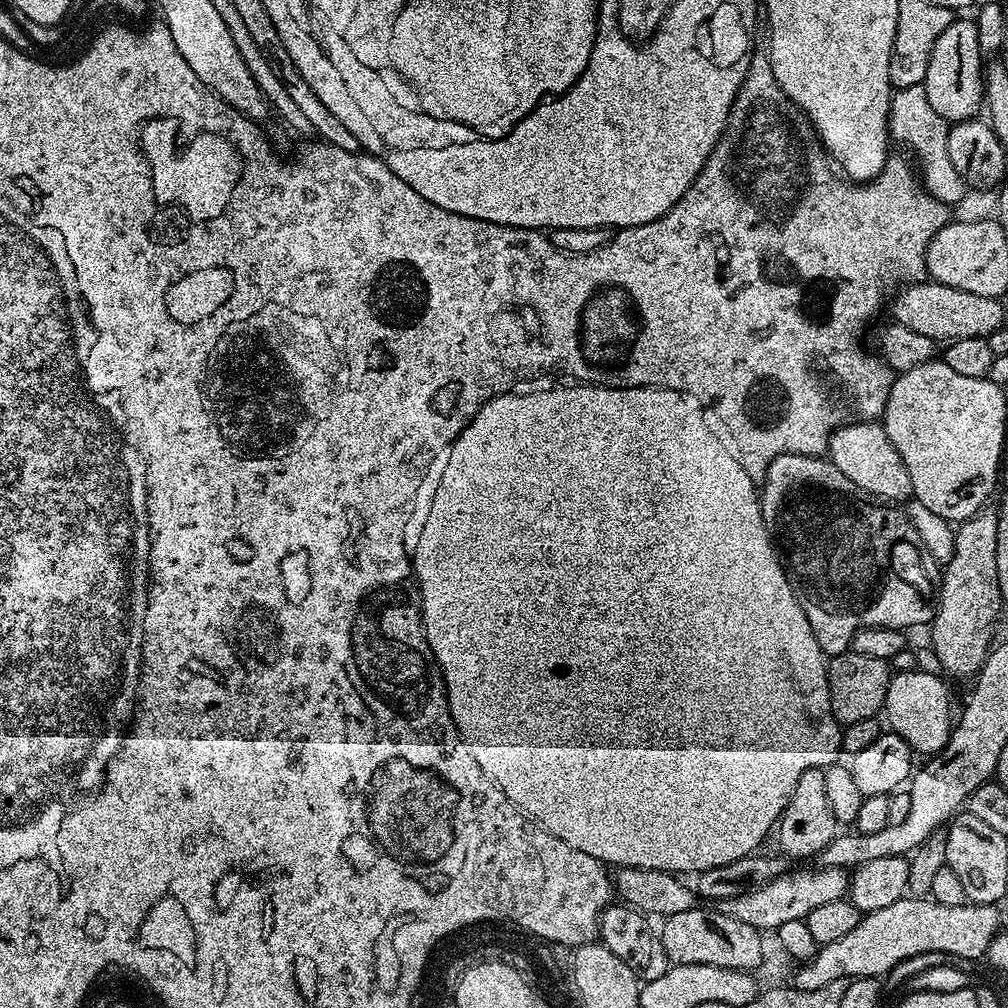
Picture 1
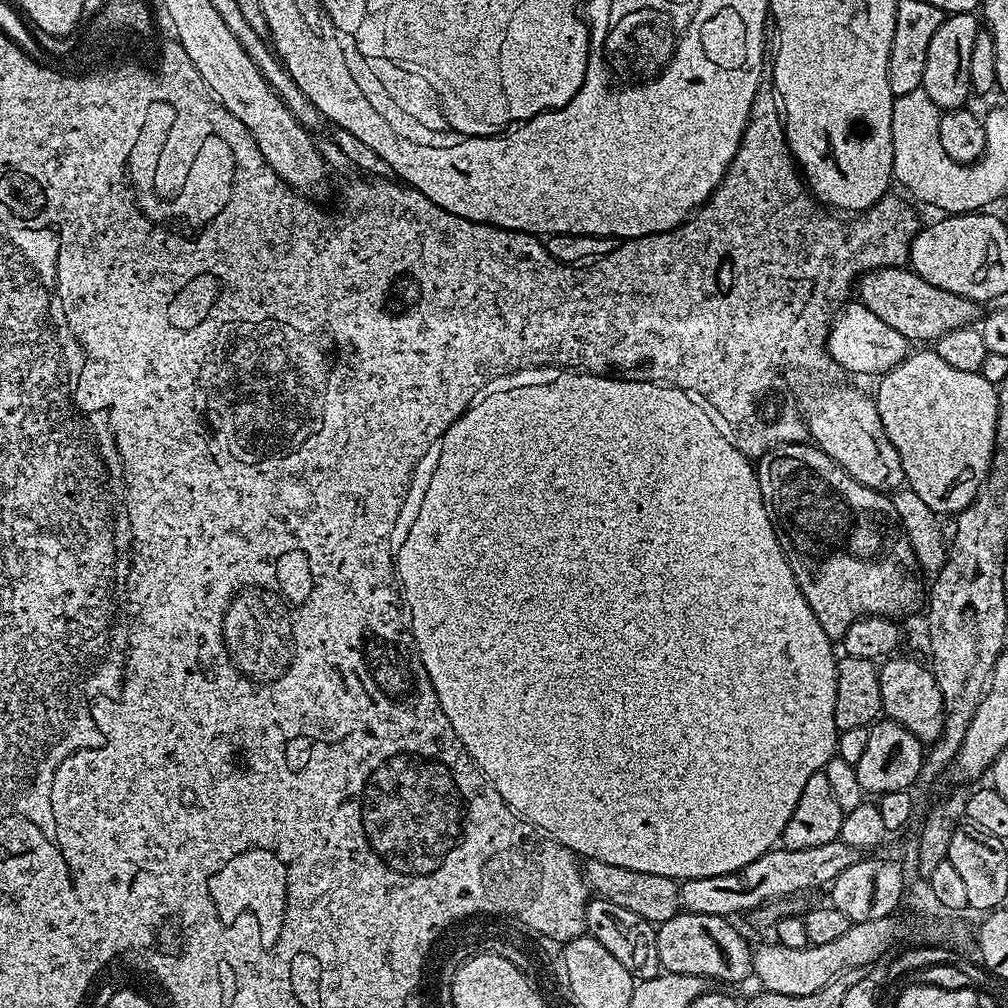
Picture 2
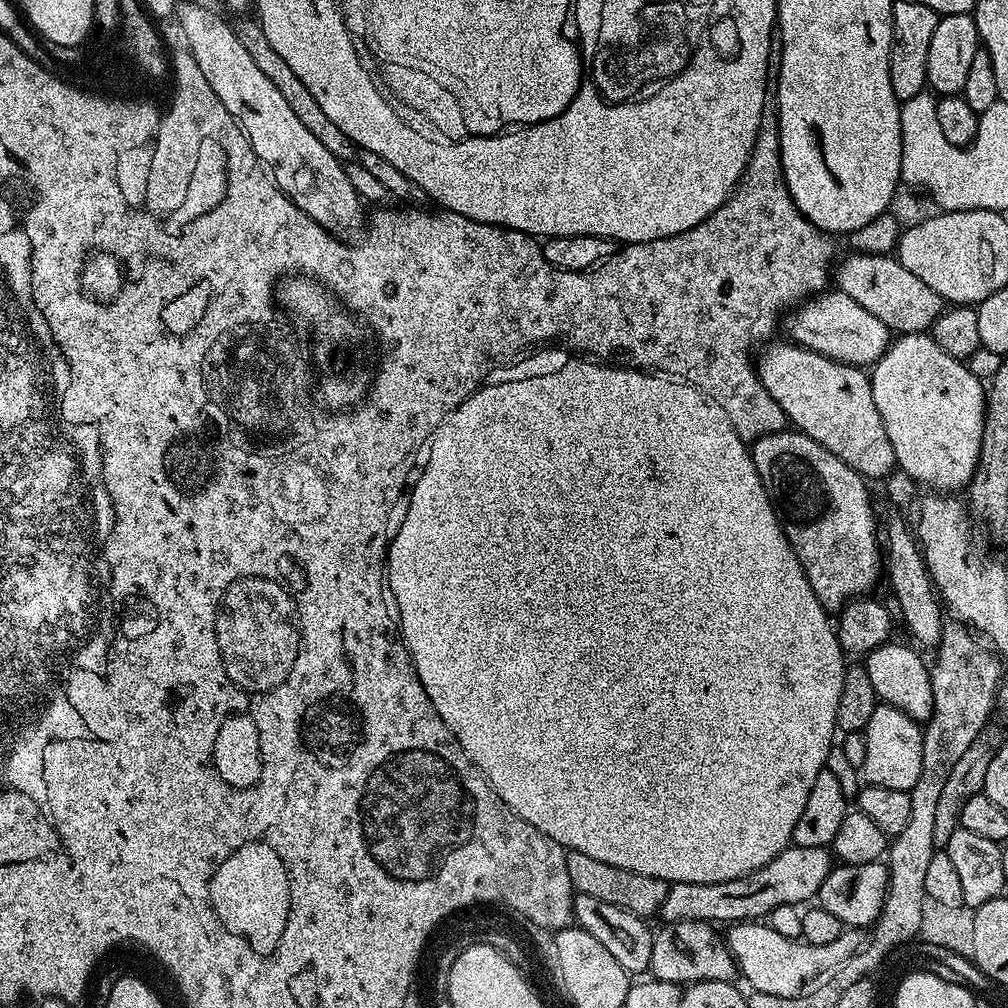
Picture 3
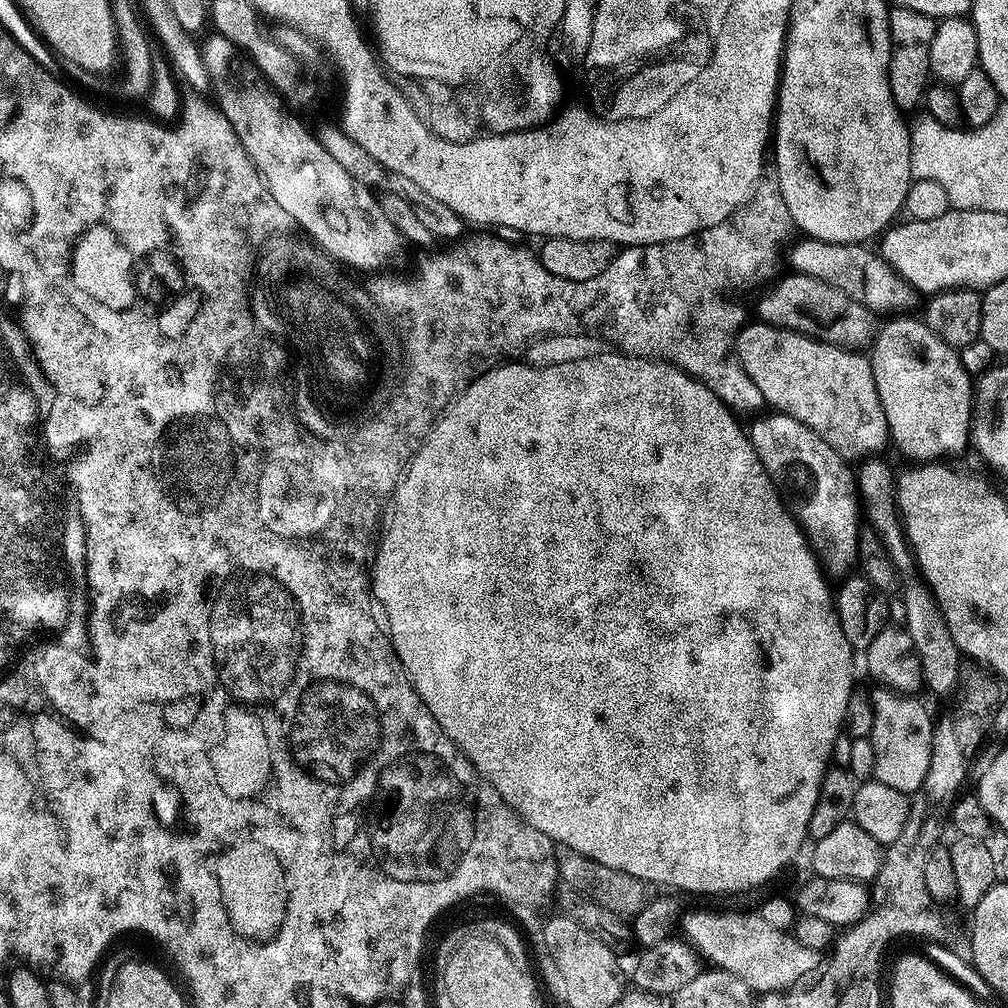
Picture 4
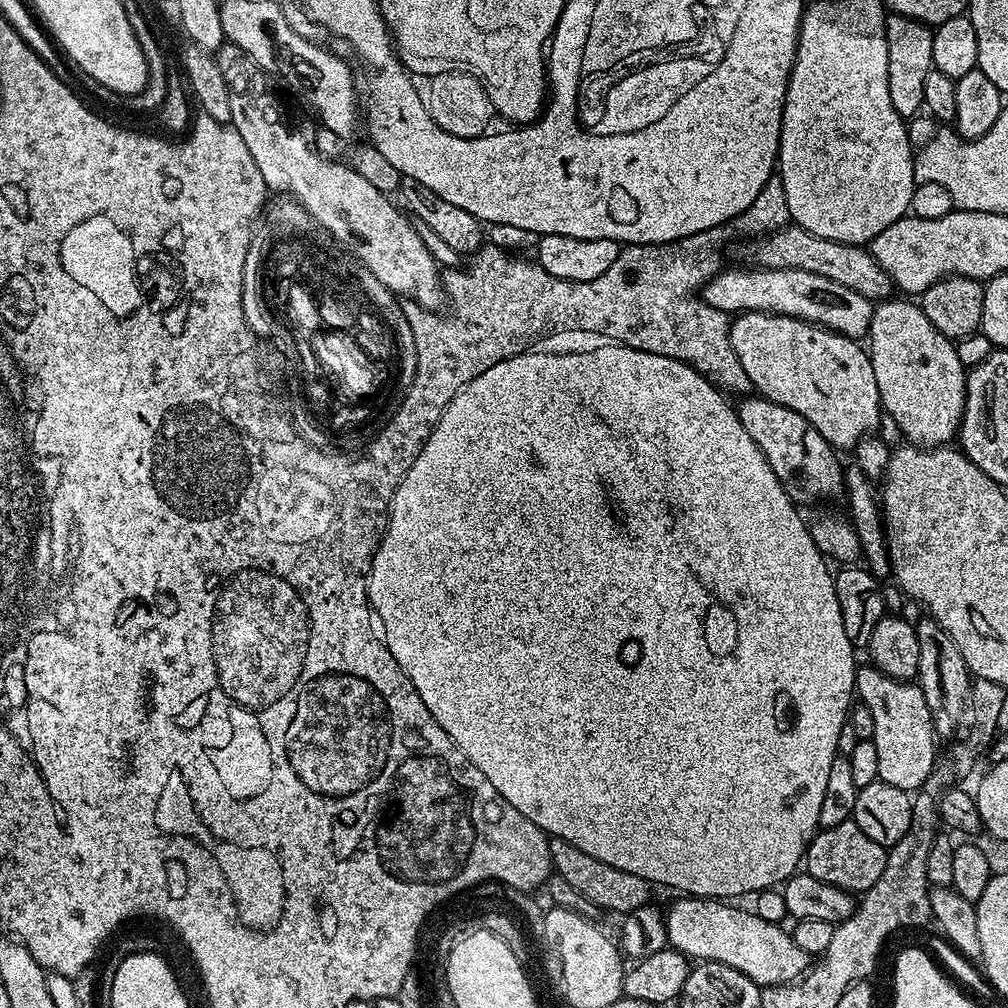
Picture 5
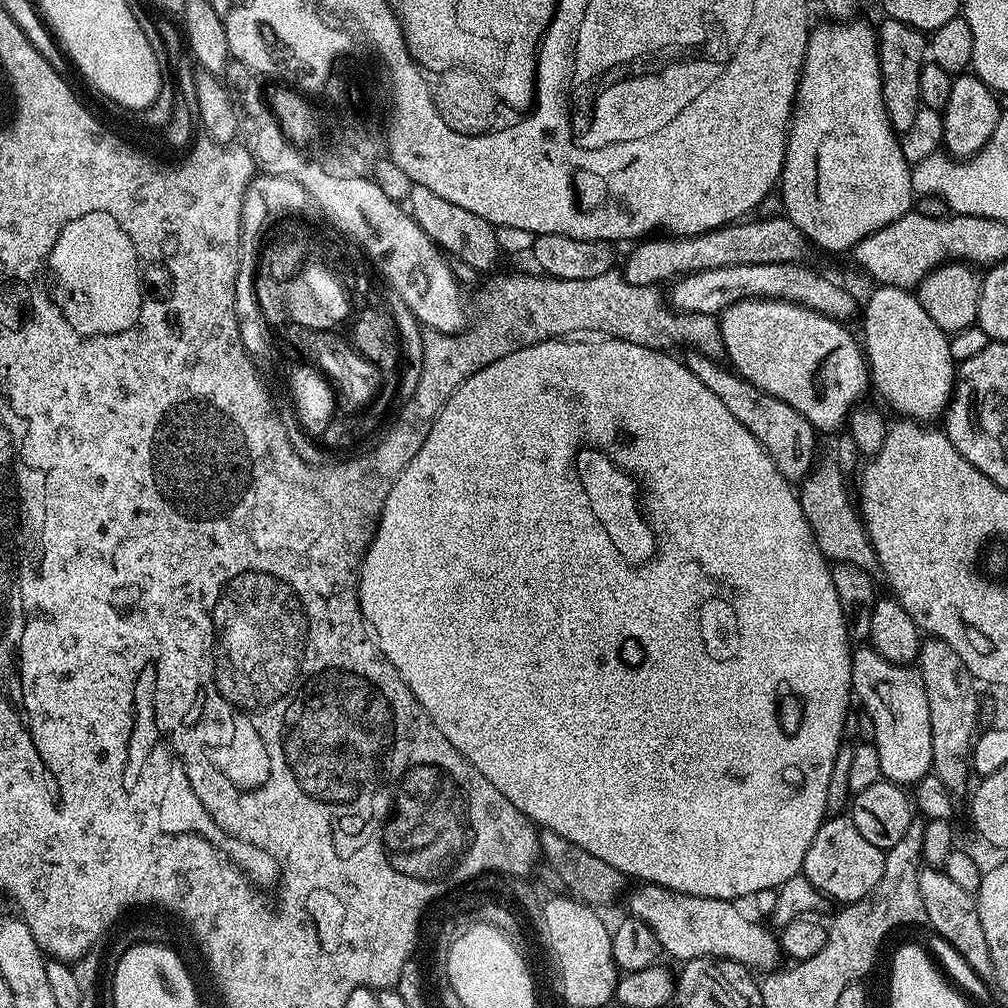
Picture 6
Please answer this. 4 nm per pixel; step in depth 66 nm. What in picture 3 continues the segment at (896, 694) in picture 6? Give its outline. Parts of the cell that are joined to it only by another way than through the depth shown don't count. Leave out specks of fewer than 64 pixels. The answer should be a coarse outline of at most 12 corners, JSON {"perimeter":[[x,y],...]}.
{"perimeter":[[880,702],[863,730],[865,785],[911,793],[921,725]]}

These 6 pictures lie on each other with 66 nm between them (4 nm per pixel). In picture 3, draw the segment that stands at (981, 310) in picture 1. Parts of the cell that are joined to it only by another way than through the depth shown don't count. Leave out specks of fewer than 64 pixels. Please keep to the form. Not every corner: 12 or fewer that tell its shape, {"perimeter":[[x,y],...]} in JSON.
{"perimeter":[[853,251],[839,292],[889,333],[927,333],[946,301],[892,254]]}

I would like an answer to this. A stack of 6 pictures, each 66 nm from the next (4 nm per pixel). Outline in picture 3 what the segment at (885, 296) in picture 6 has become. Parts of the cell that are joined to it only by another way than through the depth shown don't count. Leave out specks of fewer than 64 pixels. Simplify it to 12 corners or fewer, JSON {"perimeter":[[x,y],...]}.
{"perimeter":[[931,335],[871,365],[896,468],[972,483],[986,388]]}

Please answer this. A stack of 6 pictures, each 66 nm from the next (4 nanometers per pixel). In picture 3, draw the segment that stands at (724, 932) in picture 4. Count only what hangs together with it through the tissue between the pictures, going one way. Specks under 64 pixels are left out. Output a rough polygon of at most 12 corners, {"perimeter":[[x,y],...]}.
{"perimeter":[[764,922],[733,923],[728,949],[749,989],[778,998],[824,984],[866,940],[814,946]]}

